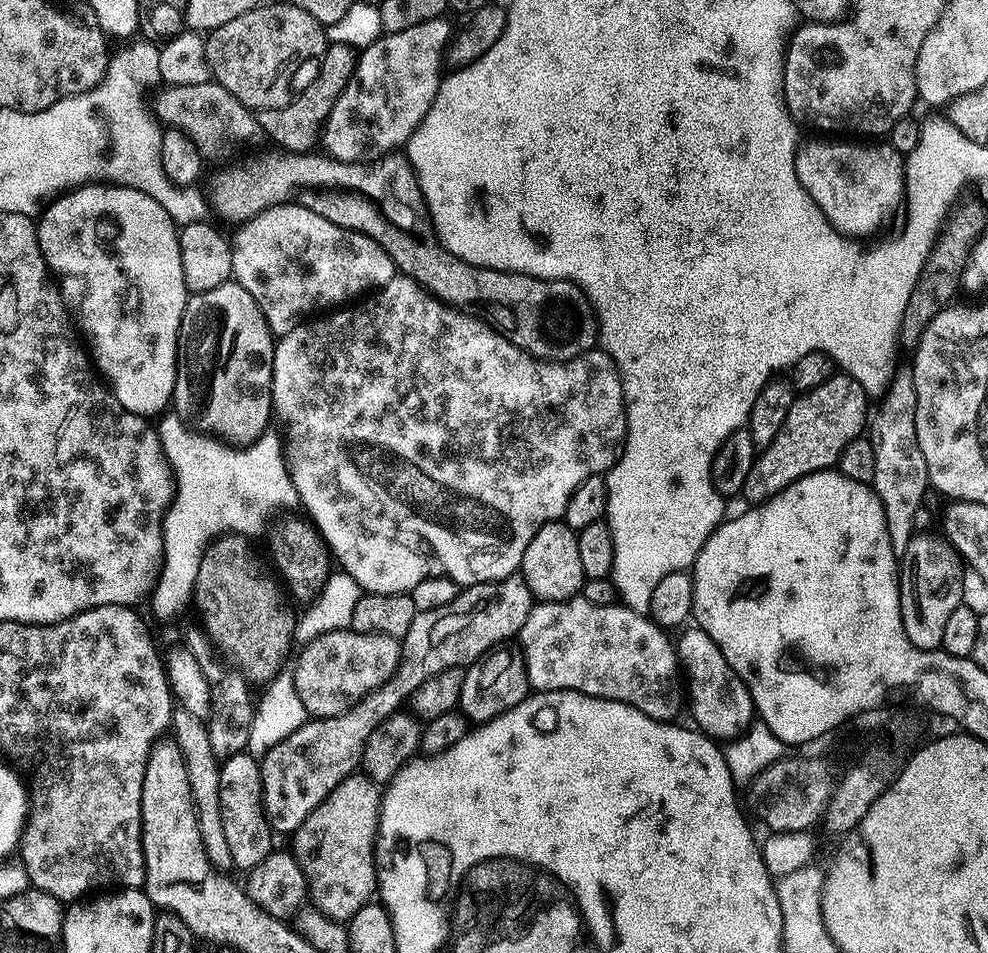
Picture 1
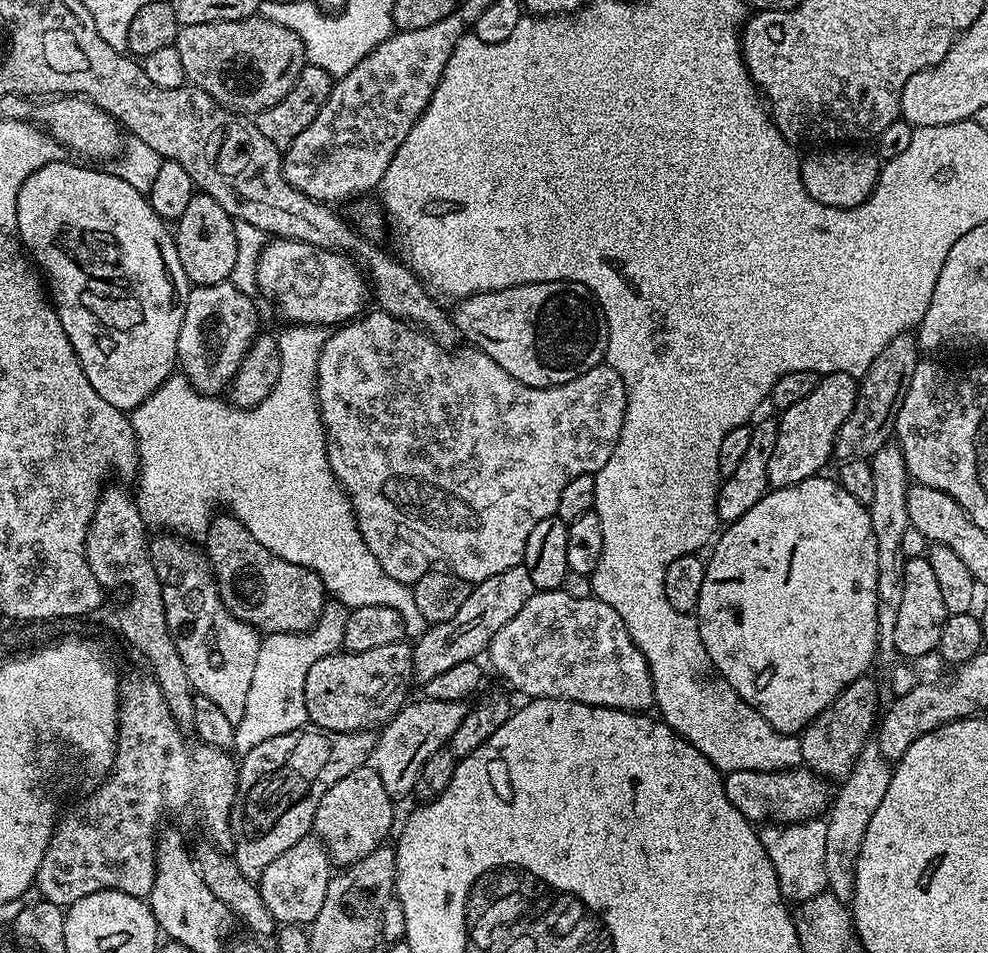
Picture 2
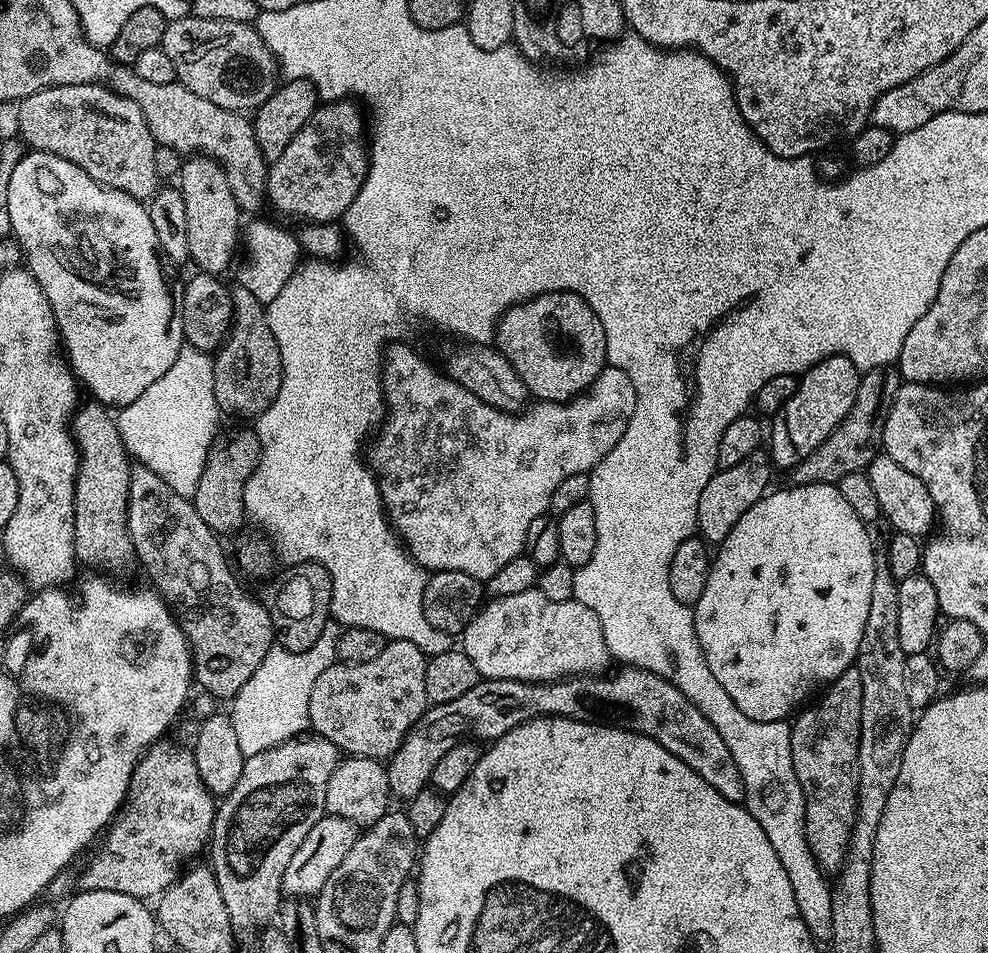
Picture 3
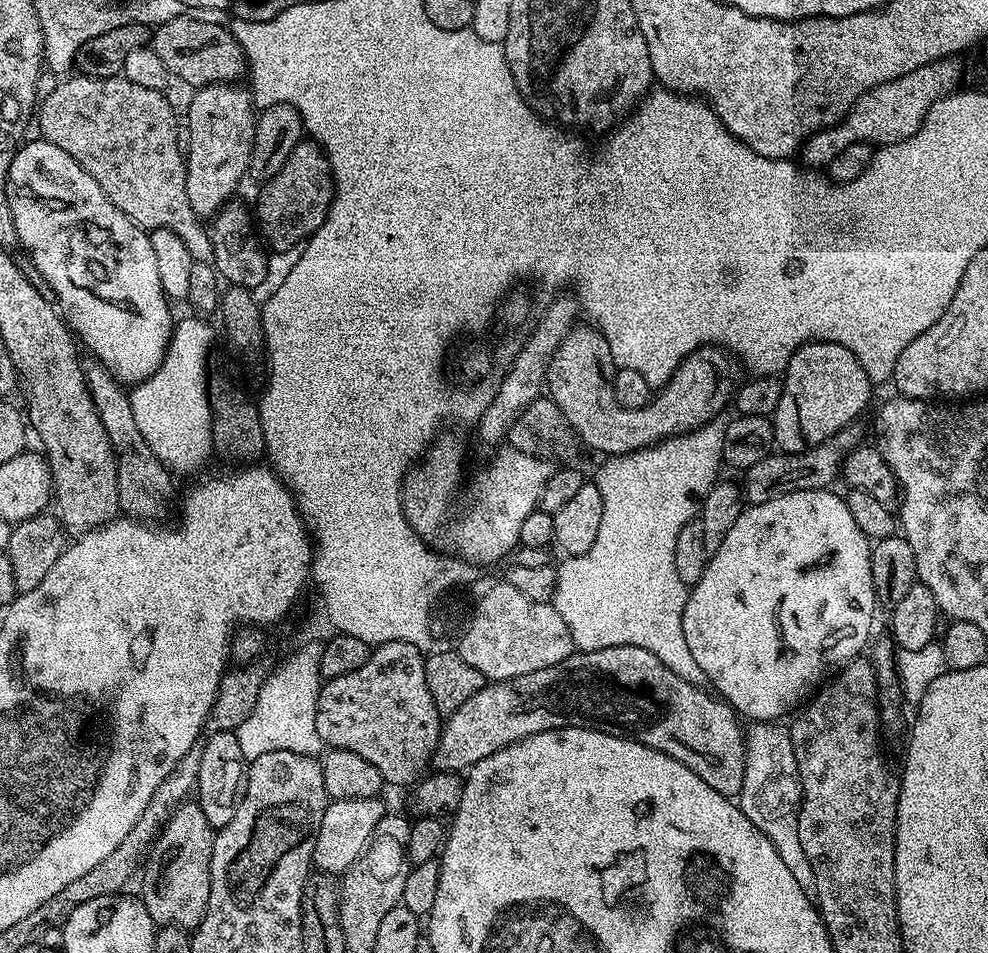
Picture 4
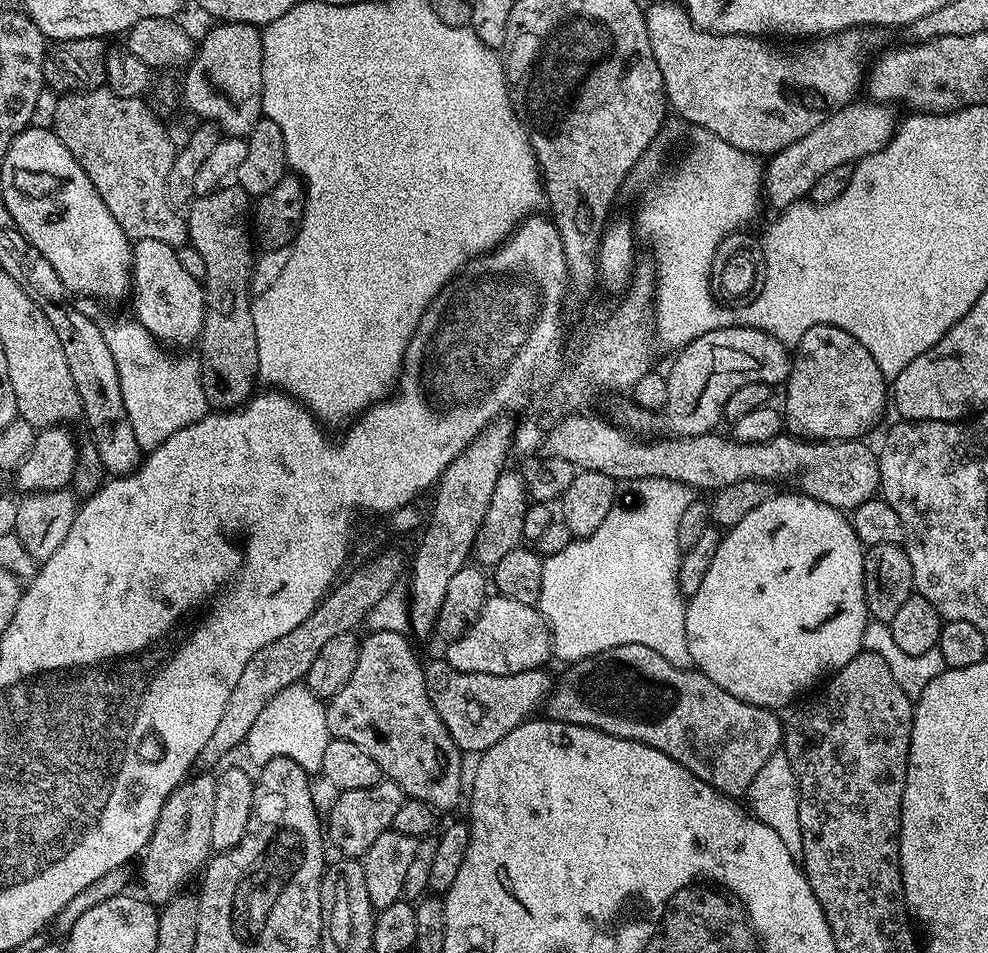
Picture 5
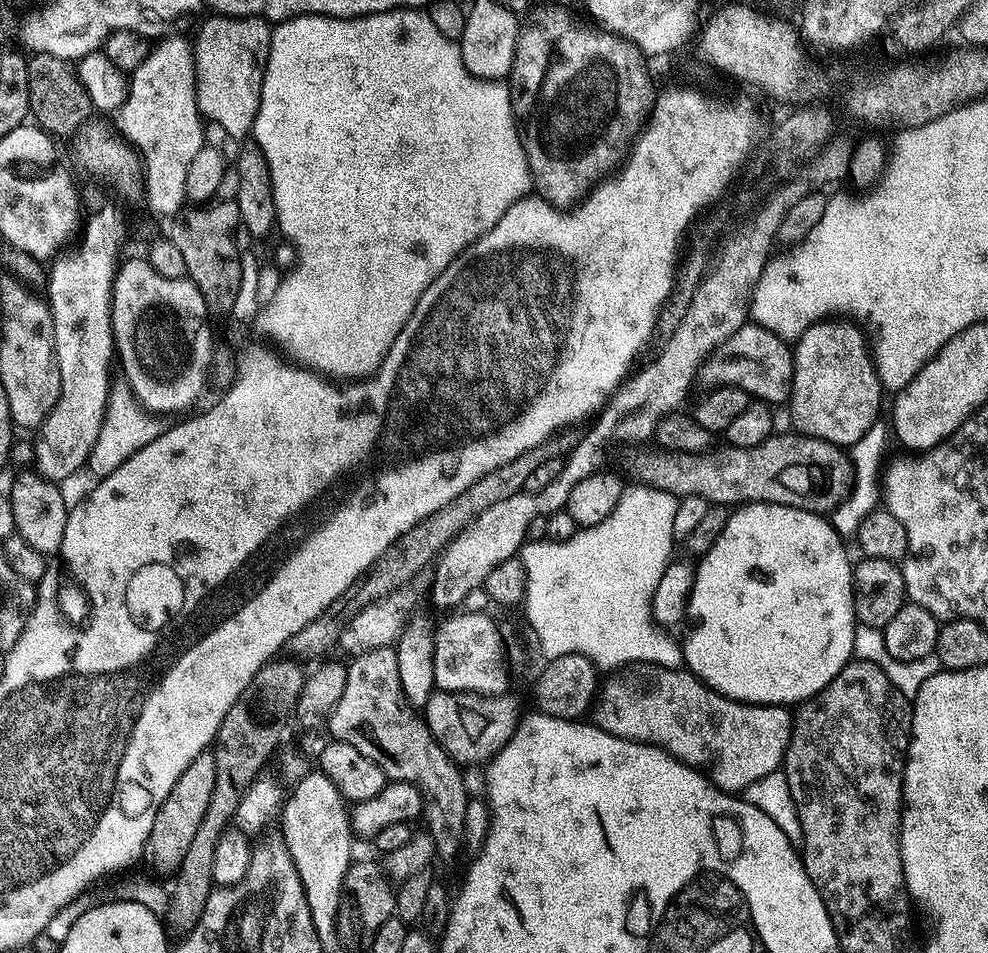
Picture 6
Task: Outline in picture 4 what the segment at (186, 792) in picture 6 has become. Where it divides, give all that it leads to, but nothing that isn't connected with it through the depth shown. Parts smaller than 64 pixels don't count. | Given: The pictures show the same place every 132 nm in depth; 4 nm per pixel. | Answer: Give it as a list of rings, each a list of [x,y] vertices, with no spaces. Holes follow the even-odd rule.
[[[199,803],[179,804],[160,829],[150,851],[148,865],[143,865],[144,896],[142,902],[150,914],[153,925],[177,924],[179,928],[195,930],[206,914],[210,902],[212,877],[212,841],[214,830],[206,822]]]

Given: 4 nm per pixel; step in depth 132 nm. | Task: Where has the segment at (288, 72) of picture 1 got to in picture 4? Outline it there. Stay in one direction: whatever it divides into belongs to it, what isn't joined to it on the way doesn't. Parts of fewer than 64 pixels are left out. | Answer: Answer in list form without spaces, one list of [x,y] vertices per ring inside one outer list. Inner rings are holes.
[[[195,15],[176,16],[170,22],[155,25],[150,47],[166,66],[169,77],[185,80],[191,86],[232,82],[246,68],[244,51],[227,27],[219,28],[208,20],[195,20]]]

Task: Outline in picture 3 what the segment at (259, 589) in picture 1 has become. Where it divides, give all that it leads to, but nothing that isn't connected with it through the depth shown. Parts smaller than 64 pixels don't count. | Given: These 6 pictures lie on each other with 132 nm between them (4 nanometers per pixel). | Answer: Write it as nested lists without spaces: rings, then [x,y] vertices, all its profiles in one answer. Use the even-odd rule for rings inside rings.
[[[255,427],[228,428],[225,432],[212,436],[212,445],[208,451],[206,462],[202,466],[202,474],[198,478],[198,486],[190,497],[194,510],[217,534],[232,532],[243,520],[244,491],[250,474],[254,472],[260,461],[260,440],[256,437]],[[311,562],[290,564],[283,570],[285,572],[277,571],[267,581],[269,584],[266,603],[272,619],[274,636],[281,648],[308,650],[318,641],[332,607],[332,579],[326,566]]]

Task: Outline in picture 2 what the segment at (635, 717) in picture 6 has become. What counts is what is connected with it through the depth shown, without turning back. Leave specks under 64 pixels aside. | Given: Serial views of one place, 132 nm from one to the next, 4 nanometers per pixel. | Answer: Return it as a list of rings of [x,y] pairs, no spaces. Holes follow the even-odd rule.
[[[427,698],[413,699],[379,729],[374,753],[374,767],[378,778],[382,778],[382,786],[386,786],[386,794],[394,798],[412,796],[414,782],[418,782],[418,770],[438,749],[451,741],[454,730],[462,723],[462,718],[470,710],[462,700],[454,702],[438,702]],[[807,766],[788,768],[785,772],[729,772],[724,776],[724,789],[726,790],[726,798],[732,803],[734,810],[738,810],[738,814],[742,814],[756,826],[764,826],[769,822],[773,824],[800,824],[804,820],[814,820],[823,817],[834,799],[833,785],[825,777],[821,776],[819,772],[814,772]]]

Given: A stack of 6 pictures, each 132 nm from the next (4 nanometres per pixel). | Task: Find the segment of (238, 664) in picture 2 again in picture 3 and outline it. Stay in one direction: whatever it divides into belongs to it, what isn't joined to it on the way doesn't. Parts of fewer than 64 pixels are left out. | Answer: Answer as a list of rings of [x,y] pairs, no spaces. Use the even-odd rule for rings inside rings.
[[[132,464],[132,473],[130,474],[130,494],[128,495],[128,529],[130,530],[130,542],[135,559],[140,559],[145,570],[148,571],[152,578],[151,583],[157,592],[164,597],[164,603],[176,613],[176,619],[180,622],[180,628],[184,631],[184,637],[188,639],[188,647],[192,649],[192,670],[194,680],[203,691],[209,692],[210,695],[217,698],[235,697],[242,686],[246,685],[247,680],[262,665],[262,660],[266,658],[269,651],[274,647],[274,629],[272,627],[272,619],[268,613],[267,603],[255,600],[242,585],[236,581],[236,576],[232,573],[232,568],[228,565],[228,560],[224,557],[224,548],[220,545],[221,537],[217,533],[210,530],[210,526],[206,526],[206,522],[202,522],[202,518],[198,514],[198,510],[194,510],[191,499],[189,497],[178,494],[174,490],[170,490],[170,486],[166,486],[166,482],[162,482],[162,478],[158,478],[158,474],[154,474],[154,470],[150,470],[144,464]]]

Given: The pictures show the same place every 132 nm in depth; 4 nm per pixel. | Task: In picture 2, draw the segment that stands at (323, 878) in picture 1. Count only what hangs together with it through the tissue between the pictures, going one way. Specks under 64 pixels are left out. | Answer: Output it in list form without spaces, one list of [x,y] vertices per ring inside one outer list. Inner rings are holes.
[[[365,766],[346,774],[346,778],[334,782],[316,811],[315,835],[324,843],[328,859],[336,866],[349,866],[366,858],[375,848],[388,840],[392,828],[392,804],[394,797],[386,794],[382,778],[375,767]]]

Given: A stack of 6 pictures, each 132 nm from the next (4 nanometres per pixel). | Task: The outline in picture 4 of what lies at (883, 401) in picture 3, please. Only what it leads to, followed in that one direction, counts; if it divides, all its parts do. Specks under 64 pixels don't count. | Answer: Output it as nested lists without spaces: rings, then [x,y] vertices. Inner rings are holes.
[[[863,423],[847,424],[842,430],[826,438],[818,446],[808,448],[805,452],[773,451],[772,455],[762,458],[762,462],[754,462],[754,466],[743,469],[742,495],[749,505],[770,502],[770,498],[778,498],[787,492],[802,490],[827,489],[841,475],[844,459],[856,448],[865,443]]]

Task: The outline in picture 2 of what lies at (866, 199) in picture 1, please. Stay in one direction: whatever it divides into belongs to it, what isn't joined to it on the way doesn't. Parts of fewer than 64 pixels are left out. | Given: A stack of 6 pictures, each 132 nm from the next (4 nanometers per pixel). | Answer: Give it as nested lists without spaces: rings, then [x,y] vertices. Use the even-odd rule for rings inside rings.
[[[844,146],[848,148],[820,148],[805,155],[800,161],[800,181],[802,186],[818,202],[835,208],[857,208],[866,202],[880,179],[882,161],[875,151],[864,146]],[[860,147],[860,148],[856,148]]]

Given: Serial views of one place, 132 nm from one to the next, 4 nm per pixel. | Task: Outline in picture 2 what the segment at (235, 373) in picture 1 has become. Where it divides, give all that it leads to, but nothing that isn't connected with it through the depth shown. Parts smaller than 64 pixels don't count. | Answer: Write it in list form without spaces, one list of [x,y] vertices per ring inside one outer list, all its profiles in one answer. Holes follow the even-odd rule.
[[[231,283],[193,287],[184,302],[176,358],[179,371],[203,396],[219,397],[229,387],[244,355],[258,335],[256,304],[251,295]]]

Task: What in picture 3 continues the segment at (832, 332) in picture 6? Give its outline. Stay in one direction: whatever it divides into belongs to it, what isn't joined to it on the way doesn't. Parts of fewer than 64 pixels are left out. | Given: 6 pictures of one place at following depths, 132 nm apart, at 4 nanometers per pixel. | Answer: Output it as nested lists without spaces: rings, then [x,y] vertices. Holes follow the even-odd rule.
[[[828,356],[822,362],[808,369],[799,377],[796,392],[771,417],[772,424],[772,448],[770,447],[770,459],[777,469],[791,470],[796,464],[801,464],[846,418],[850,406],[854,406],[854,394],[858,394],[858,386],[861,378],[860,369],[850,362],[845,356]]]

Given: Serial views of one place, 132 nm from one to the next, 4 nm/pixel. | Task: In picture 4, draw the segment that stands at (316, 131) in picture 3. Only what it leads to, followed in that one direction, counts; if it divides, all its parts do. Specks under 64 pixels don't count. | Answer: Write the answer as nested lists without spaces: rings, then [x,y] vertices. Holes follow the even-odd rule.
[[[302,140],[287,156],[282,169],[265,181],[254,204],[256,228],[271,251],[286,251],[316,232],[328,216],[333,182],[324,151],[315,141]]]

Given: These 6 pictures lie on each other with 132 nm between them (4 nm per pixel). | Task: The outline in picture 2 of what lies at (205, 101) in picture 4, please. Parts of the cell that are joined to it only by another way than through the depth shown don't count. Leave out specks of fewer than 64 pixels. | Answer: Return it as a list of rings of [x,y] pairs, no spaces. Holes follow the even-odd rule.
[[[202,191],[192,195],[182,218],[174,224],[178,262],[182,262],[189,285],[201,288],[229,283],[238,253],[234,226],[235,220],[226,214],[226,210],[222,210],[222,206],[218,206],[218,202],[214,202],[214,198]]]

